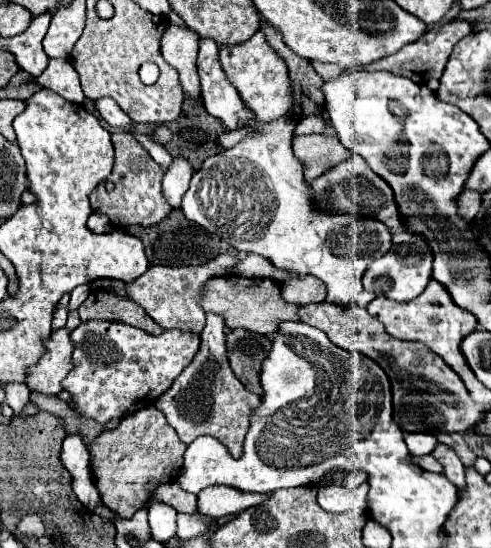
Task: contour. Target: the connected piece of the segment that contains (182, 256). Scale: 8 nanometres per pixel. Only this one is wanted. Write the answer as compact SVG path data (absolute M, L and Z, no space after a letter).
M172 210L168 218L164 218L160 224L142 228L142 226L130 226L126 228L128 234L134 234L142 240L146 256L150 264L166 264L166 266L182 266L182 264L204 264L218 256L220 238L216 234L206 232L202 226L190 222L184 218L182 210Z

